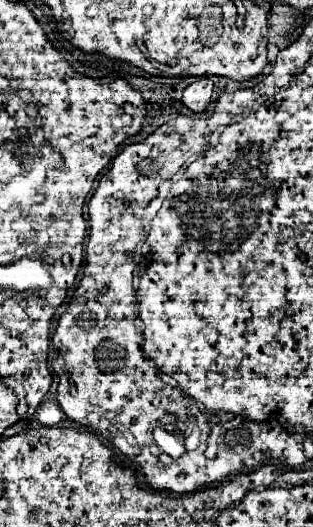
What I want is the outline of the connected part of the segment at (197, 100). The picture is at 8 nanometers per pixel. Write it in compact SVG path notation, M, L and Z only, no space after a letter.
M199 77L183 91L183 105L193 113L201 113L209 107L213 97L213 81L209 77Z

